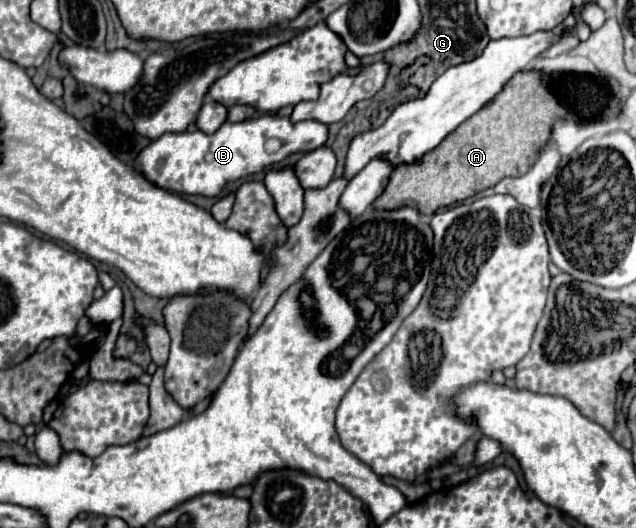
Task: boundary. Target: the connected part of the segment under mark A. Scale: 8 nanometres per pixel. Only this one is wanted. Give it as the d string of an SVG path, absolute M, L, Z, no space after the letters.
M522 70L506 82L490 104L484 104L474 116L450 132L438 148L426 152L414 164L400 164L374 206L392 210L408 200L422 214L432 216L438 208L462 202L506 176L522 176L534 166L542 148L548 144L554 122L562 118L566 118L566 108L558 102L550 86L544 84L542 74L538 70Z

